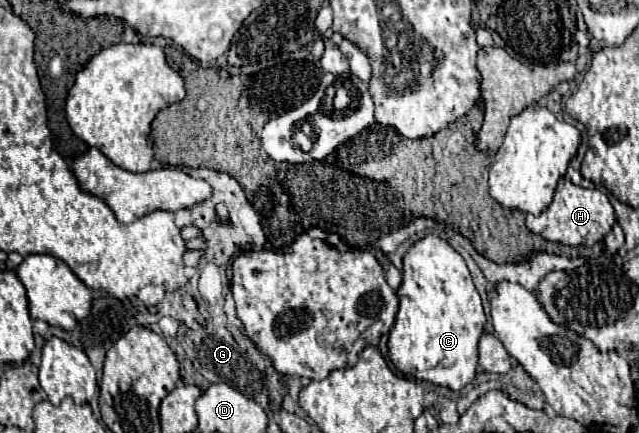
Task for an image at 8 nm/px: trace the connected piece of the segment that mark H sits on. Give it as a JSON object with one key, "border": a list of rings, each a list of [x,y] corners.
{"border":[[[562,177],[558,181],[554,201],[540,215],[526,215],[526,227],[532,233],[538,233],[550,241],[558,241],[564,245],[586,245],[592,247],[596,241],[602,241],[604,235],[614,225],[614,209],[608,201],[608,195],[598,189],[584,189],[574,185],[570,179]]]}

